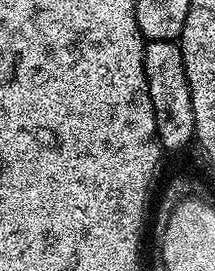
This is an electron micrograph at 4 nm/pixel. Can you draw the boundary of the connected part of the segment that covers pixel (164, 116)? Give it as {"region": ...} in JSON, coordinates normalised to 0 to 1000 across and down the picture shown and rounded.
{"region":[[[814,148],[684,151],[670,170],[670,255],[698,376],[716,376],[726,506],[744,517],[749,550],[767,565],[837,561],[874,528],[912,517],[912,454],[833,159]]]}

